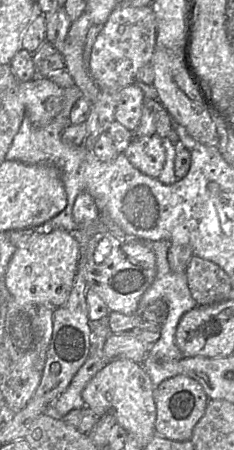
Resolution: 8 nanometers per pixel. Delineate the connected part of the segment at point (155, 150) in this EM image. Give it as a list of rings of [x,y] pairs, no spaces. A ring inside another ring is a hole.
[[[157,134],[133,136],[123,154],[133,167],[153,178],[159,176],[166,159],[162,139]]]

